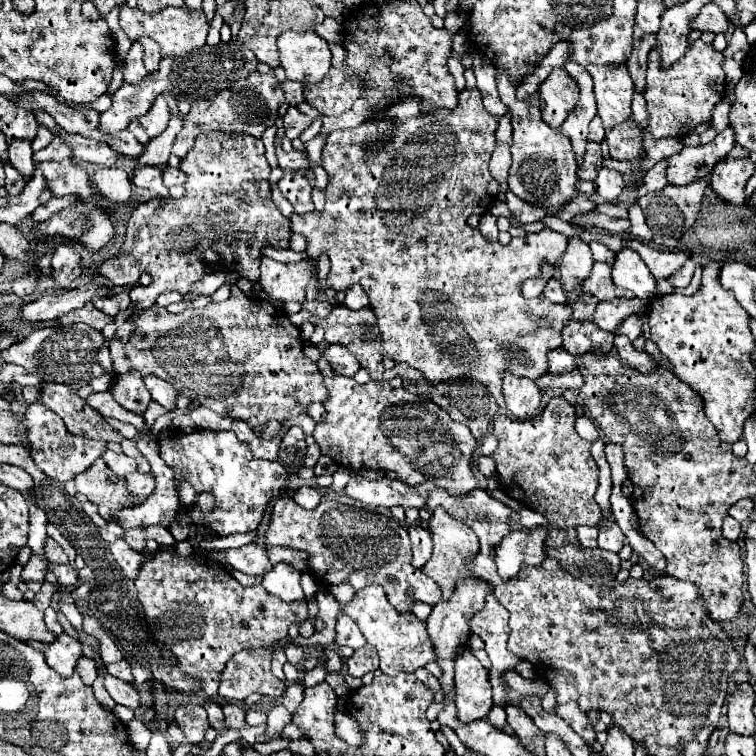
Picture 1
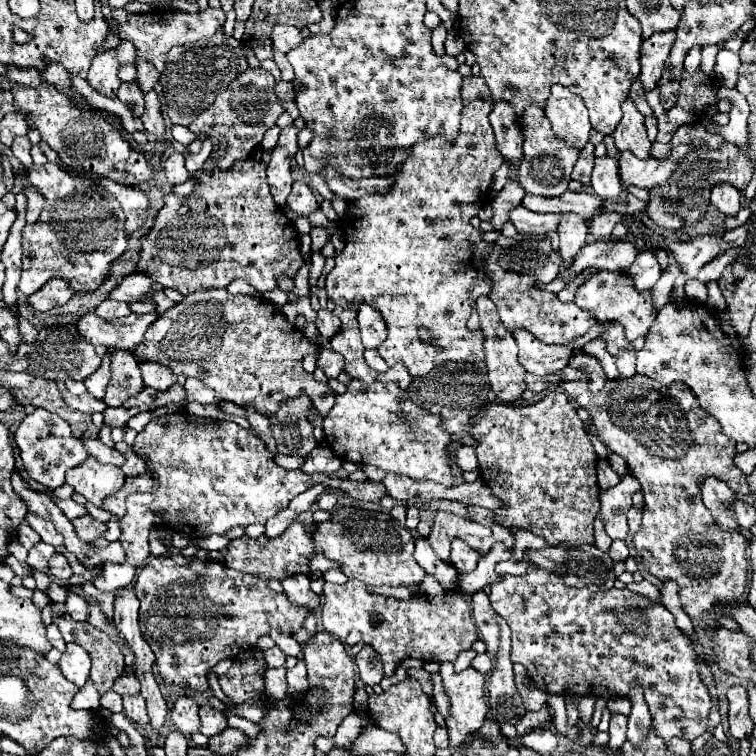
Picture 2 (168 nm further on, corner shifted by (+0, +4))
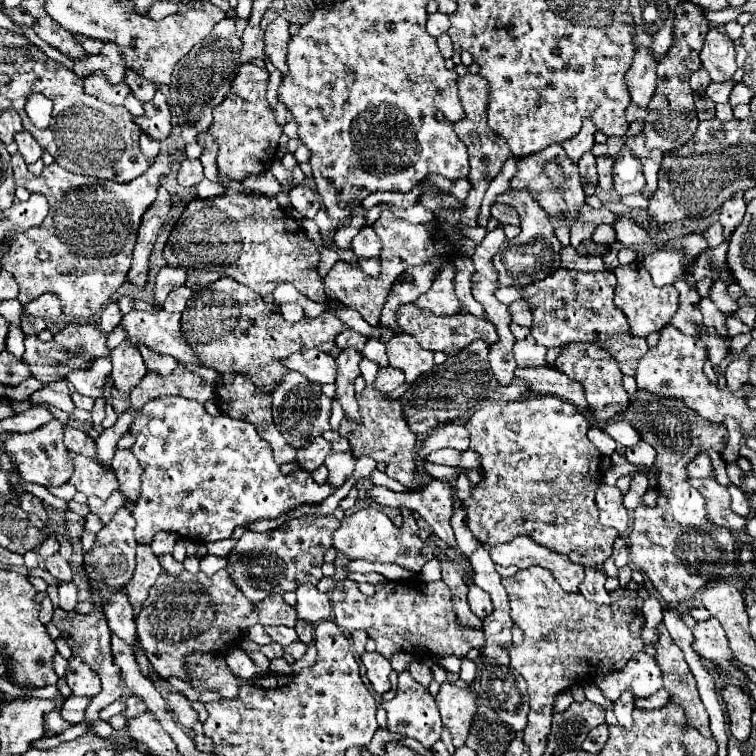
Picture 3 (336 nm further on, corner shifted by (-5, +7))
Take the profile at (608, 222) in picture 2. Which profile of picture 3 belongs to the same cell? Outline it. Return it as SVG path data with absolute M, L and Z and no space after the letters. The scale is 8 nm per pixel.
M576 223L571 227L570 231L570 244L574 248L577 248L584 240L590 239L590 236L595 229L595 225L592 223Z

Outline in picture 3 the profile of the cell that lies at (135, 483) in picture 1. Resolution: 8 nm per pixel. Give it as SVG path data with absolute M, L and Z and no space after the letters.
M116 490L108 500L100 500L100 498L88 498L88 508L92 514L96 514L104 524L110 522L110 518L114 516L114 512L124 506L126 500L120 494L120 490Z

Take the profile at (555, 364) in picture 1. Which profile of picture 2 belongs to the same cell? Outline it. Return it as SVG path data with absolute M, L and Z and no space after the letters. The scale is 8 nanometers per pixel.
M515 331L513 333L517 345L519 345L519 363L539 377L553 375L563 371L563 367L569 363L573 349L567 345L547 345L533 337L529 331Z

